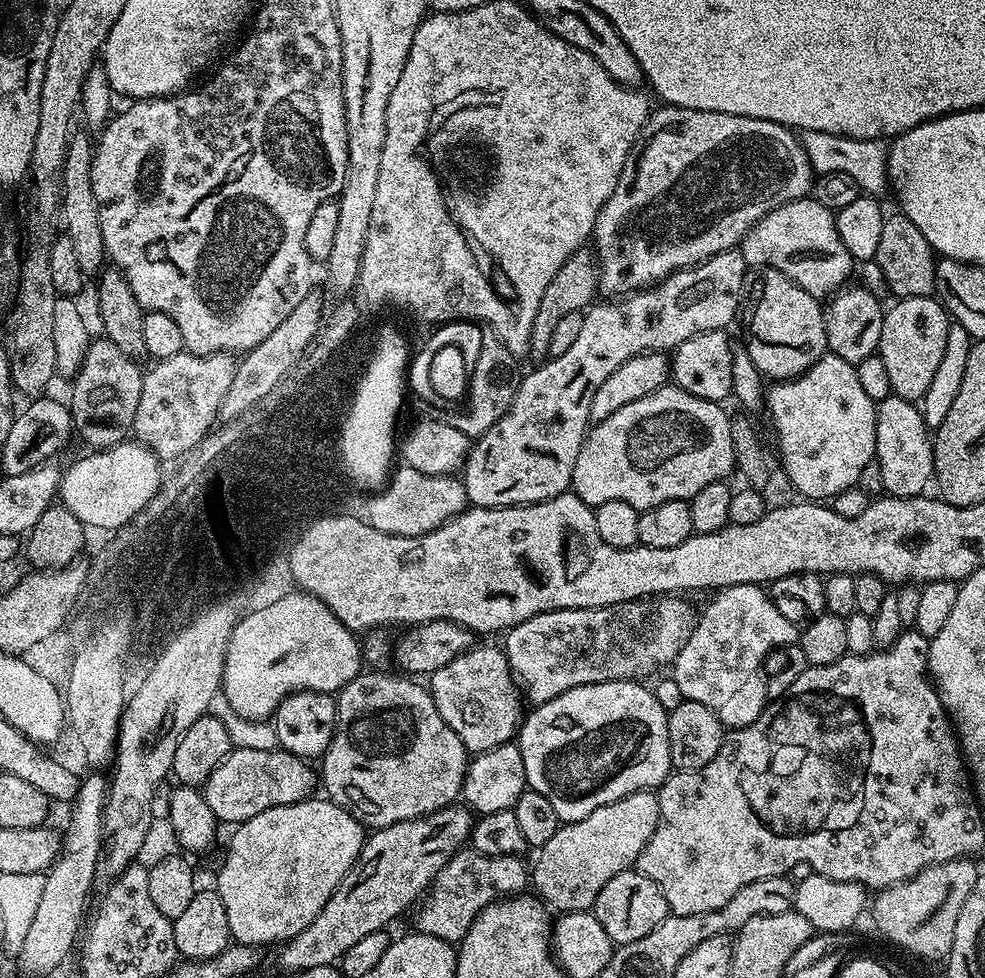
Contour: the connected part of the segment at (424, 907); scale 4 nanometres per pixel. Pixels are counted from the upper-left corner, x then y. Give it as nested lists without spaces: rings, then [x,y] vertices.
[[[471,846],[454,853],[438,870],[419,905],[417,929],[451,944],[460,943],[482,909],[529,887],[530,868],[522,861],[520,856],[487,856]]]

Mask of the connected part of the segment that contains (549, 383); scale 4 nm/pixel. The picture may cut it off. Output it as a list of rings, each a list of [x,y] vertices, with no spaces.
[[[731,248],[722,254],[714,254],[714,258],[696,264],[693,268],[675,272],[651,288],[604,302],[608,304],[593,303],[584,312],[582,331],[570,345],[570,350],[561,356],[545,359],[541,368],[534,369],[529,376],[527,373],[521,379],[516,397],[506,414],[502,414],[502,418],[469,447],[462,469],[469,505],[478,508],[514,508],[517,504],[537,504],[569,491],[574,462],[578,462],[580,447],[590,427],[590,402],[594,402],[598,386],[602,386],[602,382],[606,382],[606,378],[610,378],[610,374],[614,374],[614,370],[618,370],[618,366],[630,358],[641,356],[644,352],[668,354],[682,346],[686,338],[727,329],[736,311],[739,308],[741,311],[749,272],[750,265],[744,260],[743,251]]]

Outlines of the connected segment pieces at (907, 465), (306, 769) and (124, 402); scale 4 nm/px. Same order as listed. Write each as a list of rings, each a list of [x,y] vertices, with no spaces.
[[[887,396],[876,405],[876,461],[882,470],[884,492],[889,496],[918,496],[934,480],[930,429],[913,401]]]
[[[233,748],[202,786],[206,806],[214,810],[217,821],[224,823],[225,820],[229,826],[244,824],[267,808],[309,799],[318,788],[318,772],[312,767],[309,761],[283,750]]]
[[[107,338],[93,339],[85,352],[81,368],[70,380],[72,385],[72,423],[77,437],[81,436],[92,448],[107,450],[129,435],[138,398],[142,394],[144,372],[131,356],[122,354]]]

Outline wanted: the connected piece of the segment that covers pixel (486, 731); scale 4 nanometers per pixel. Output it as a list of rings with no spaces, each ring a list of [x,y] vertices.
[[[473,646],[452,662],[446,662],[442,670],[431,673],[430,680],[432,701],[438,706],[438,714],[458,734],[469,753],[494,750],[494,746],[509,743],[517,735],[522,723],[522,692],[499,647]]]

